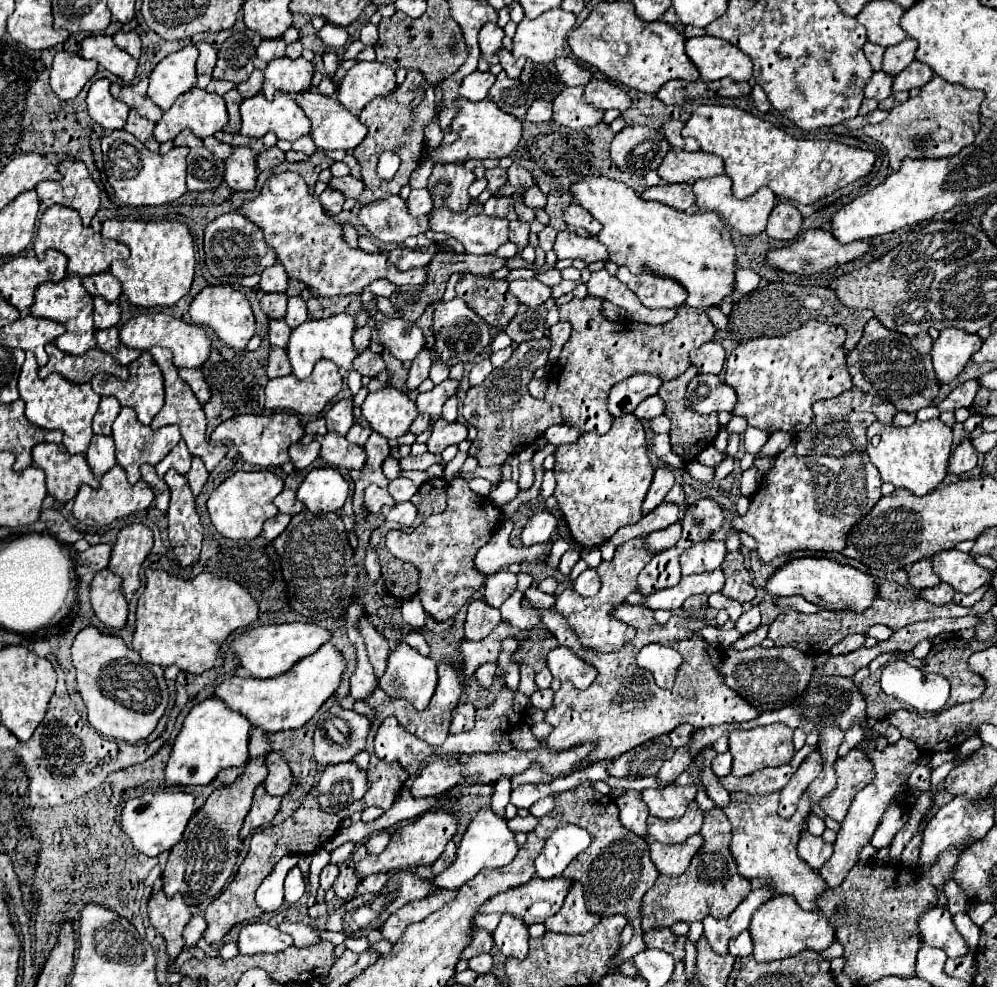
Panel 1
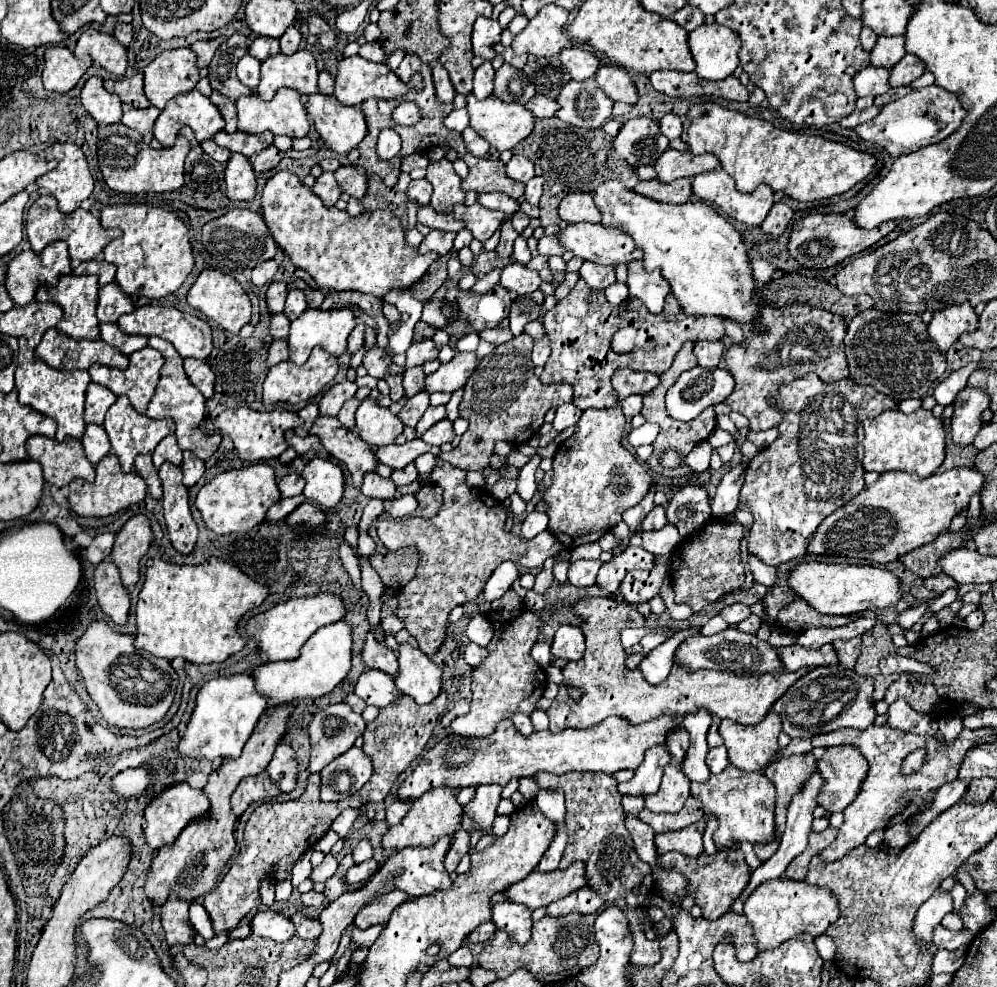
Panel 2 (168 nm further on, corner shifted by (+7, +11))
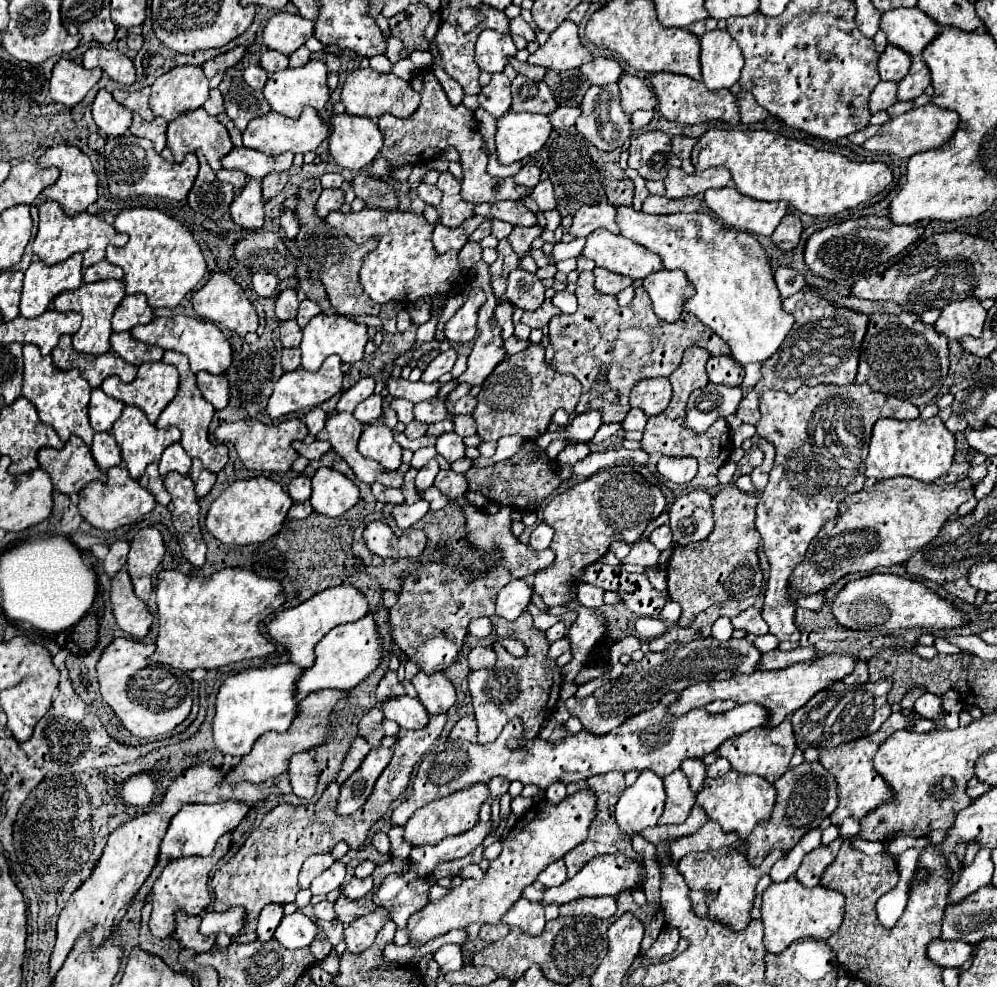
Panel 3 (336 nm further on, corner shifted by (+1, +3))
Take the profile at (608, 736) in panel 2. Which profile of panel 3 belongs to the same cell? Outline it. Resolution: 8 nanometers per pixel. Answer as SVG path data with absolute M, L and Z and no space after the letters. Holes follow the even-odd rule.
M753 702L735 706L733 710L729 710L725 714L707 714L703 708L695 708L695 710L689 710L689 714L683 714L683 718L667 718L667 706L657 704L651 710L645 710L645 712L639 712L635 716L627 718L627 722L623 722L619 728L615 728L615 730L611 730L607 734L593 734L593 732L581 730L577 734L567 734L559 742L547 742L547 740L543 740L539 736L533 738L533 740L525 740L523 722L521 722L521 718L515 718L505 726L505 730L499 734L499 738L495 742L491 742L491 744L473 744L473 742L467 742L467 740L445 740L445 742L439 742L439 744L435 742L435 746L431 746L431 750L423 756L423 760L419 764L419 770L417 770L417 776L415 776L415 782L413 782L413 792L393 810L391 822L399 824L399 826L405 826L407 820L419 808L429 804L431 800L439 800L439 798L449 796L453 792L471 788L473 784L487 784L495 776L507 778L509 782L519 780L521 784L535 784L541 790L547 790L553 782L569 784L569 782L579 782L579 780L591 778L595 774L607 774L607 772L613 772L613 770L617 770L617 772L653 770L659 776L667 776L667 774L671 774L671 772L675 772L679 768L683 758L691 758L691 756L693 758L703 758L705 754L715 752L719 748L719 744L725 742L727 738L743 734L743 732L747 732L751 728L757 728L765 720L767 720L767 712L763 710L763 706L753 704ZM511 738L521 742L519 748L511 750L507 746L507 742Z

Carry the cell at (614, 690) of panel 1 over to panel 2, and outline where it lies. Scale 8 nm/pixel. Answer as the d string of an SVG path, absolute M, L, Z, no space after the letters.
M587 598L581 600L573 608L573 612L585 620L581 624L581 630L585 634L587 648L581 662L567 664L563 676L569 686L583 688L585 694L579 702L575 702L569 698L567 686L561 686L559 696L547 710L551 732L561 732L565 728L589 728L611 714L621 716L633 724L641 724L659 718L661 714L683 716L693 710L709 710L713 716L729 718L739 724L759 724L771 710L773 702L777 702L777 698L781 698L781 694L785 694L785 690L789 690L793 682L797 682L805 672L809 672L809 668L803 668L797 672L781 670L777 674L765 672L753 676L713 670L697 670L689 674L681 666L673 666L665 682L661 682L659 686L651 686L645 682L641 670L627 670L627 654L621 650L619 632L629 626L645 626L645 618L637 612L633 604L609 598Z

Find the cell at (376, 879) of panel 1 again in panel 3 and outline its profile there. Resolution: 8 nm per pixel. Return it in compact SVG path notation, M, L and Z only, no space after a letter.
M367 876L367 878L351 878L347 884L345 884L345 896L347 898L363 898L369 890L373 888L373 878Z

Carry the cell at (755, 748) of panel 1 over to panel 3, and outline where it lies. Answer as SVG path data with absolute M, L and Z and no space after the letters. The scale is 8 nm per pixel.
M785 718L777 728L755 728L745 734L727 738L727 742L723 742L723 746L719 746L719 756L727 758L735 772L757 774L757 776L765 778L767 782L775 782L789 768L793 750L795 750L793 728L791 728L789 718Z

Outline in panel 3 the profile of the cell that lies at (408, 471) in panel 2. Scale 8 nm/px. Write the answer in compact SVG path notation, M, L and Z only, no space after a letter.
M435 460L427 462L427 464L417 472L417 478L415 478L415 486L417 486L417 490L423 492L423 490L427 490L429 486L433 486L433 480L435 480L437 472L439 472L439 464L437 464Z

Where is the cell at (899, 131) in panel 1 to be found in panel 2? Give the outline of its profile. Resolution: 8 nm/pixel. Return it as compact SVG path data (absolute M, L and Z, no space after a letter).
M933 84L921 90L913 90L907 96L889 102L873 120L859 124L855 132L859 138L875 142L883 146L893 158L899 158L901 154L911 154L915 150L921 150L923 146L945 140L961 126L965 114L967 112L963 110L955 94Z

